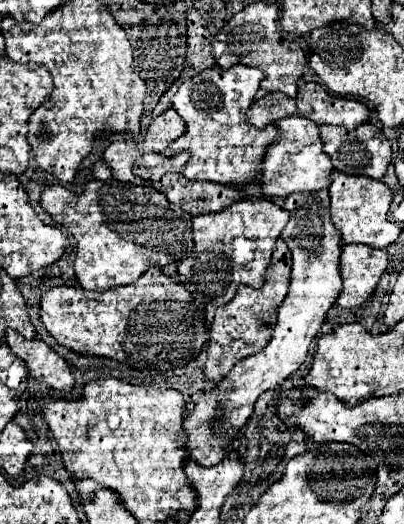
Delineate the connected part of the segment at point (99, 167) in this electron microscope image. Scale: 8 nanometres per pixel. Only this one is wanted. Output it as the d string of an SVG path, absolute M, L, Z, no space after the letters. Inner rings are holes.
M99 161L92 169L92 175L95 179L106 181L112 178L111 169L104 161Z

